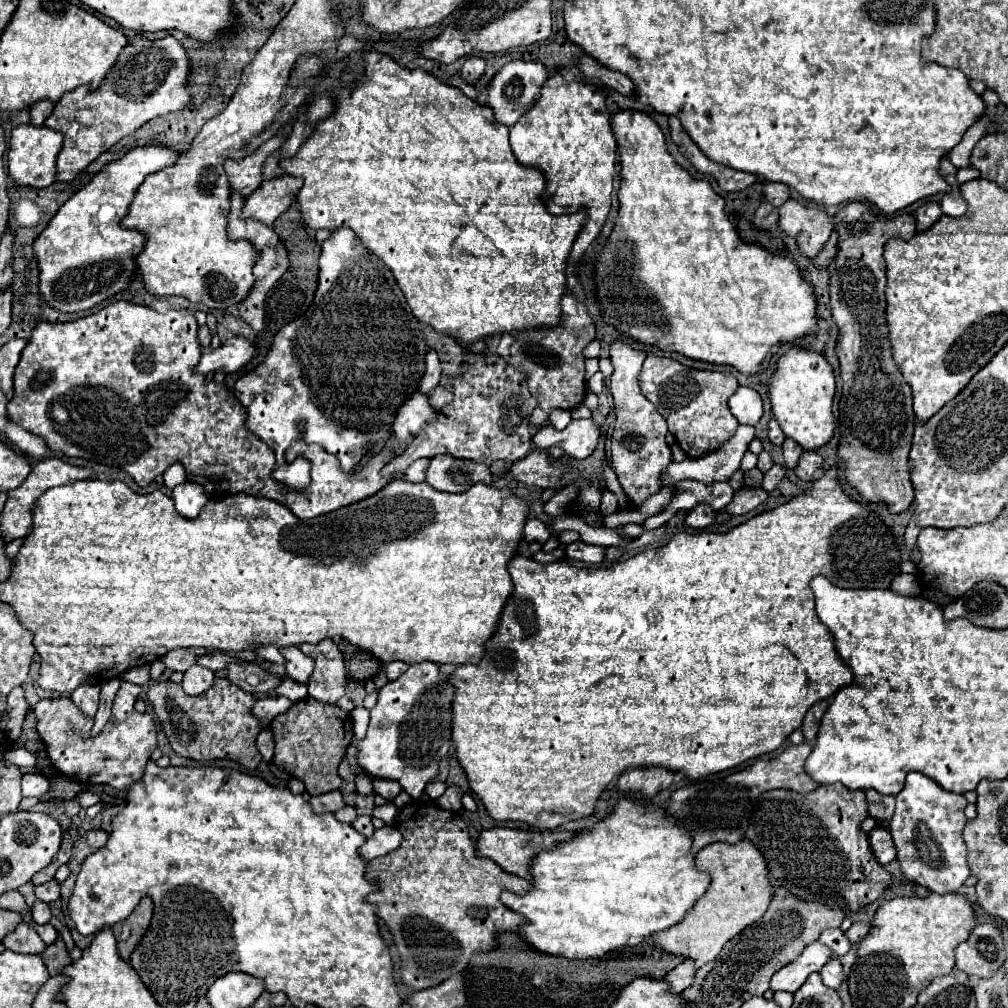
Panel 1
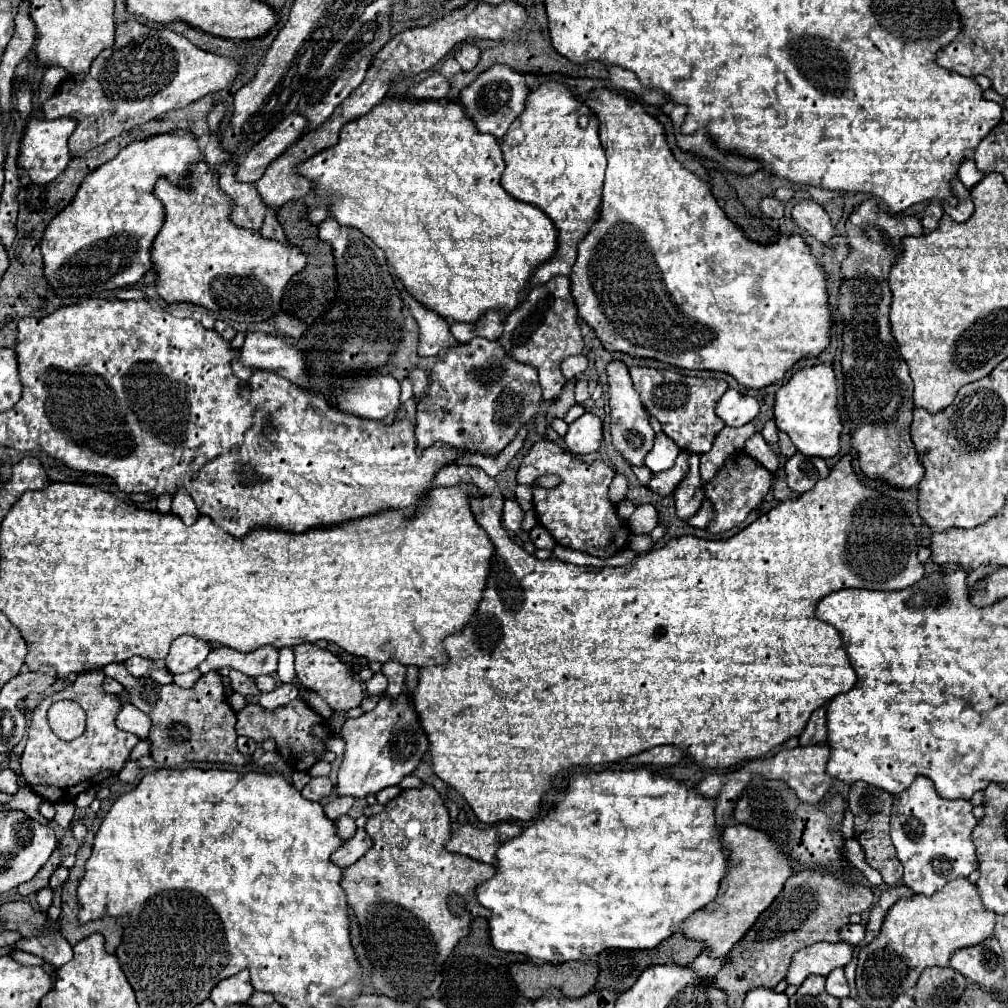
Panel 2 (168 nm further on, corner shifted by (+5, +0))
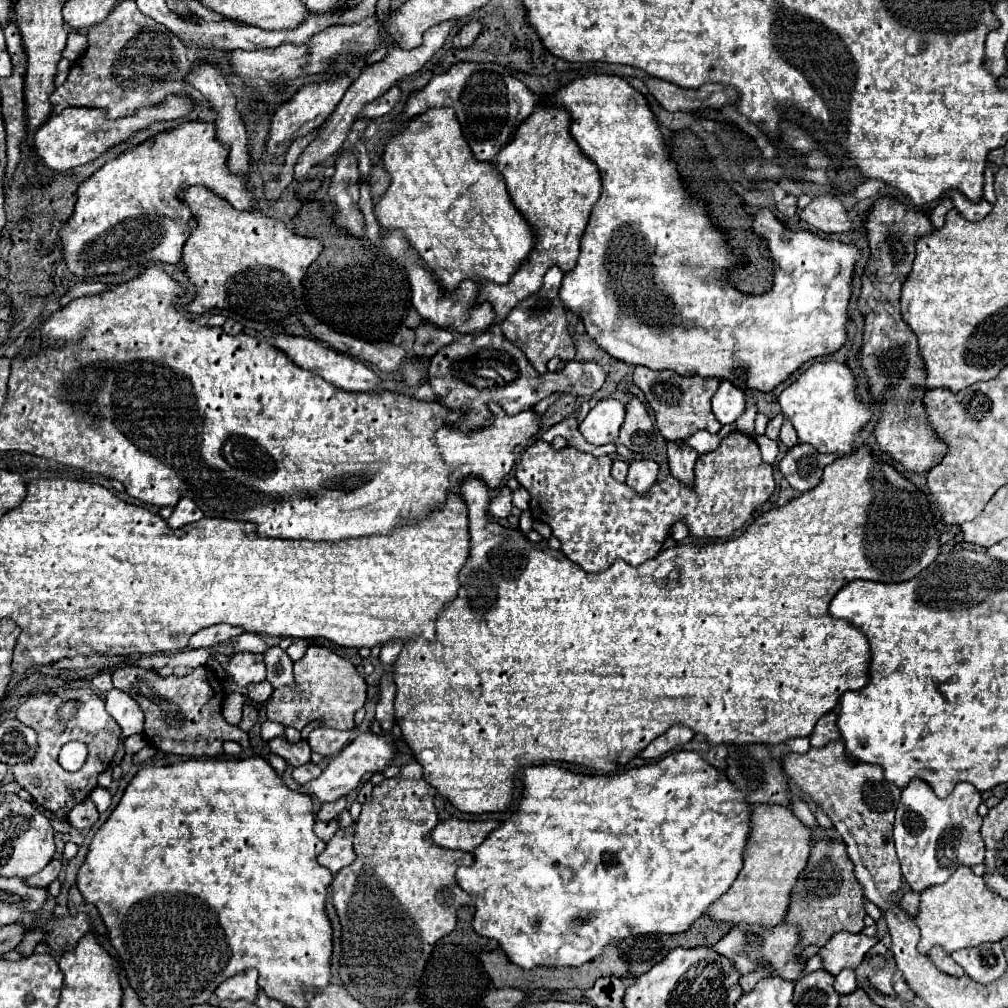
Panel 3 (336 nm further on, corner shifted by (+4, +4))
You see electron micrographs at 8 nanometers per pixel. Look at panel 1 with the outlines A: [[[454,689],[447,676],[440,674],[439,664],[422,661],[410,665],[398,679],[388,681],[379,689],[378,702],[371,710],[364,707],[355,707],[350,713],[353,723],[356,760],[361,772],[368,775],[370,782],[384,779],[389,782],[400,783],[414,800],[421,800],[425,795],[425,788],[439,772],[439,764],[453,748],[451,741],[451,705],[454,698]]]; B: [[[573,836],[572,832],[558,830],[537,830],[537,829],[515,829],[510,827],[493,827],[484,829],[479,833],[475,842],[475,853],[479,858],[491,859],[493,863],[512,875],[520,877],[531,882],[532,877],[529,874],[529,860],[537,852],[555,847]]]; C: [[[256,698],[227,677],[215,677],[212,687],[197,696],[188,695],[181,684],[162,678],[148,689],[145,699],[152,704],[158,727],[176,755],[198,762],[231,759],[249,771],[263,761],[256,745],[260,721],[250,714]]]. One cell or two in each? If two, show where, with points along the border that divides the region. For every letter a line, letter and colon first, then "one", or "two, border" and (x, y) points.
A: two, border (370, 710), (364, 736), (360, 741), (354, 742)
B: one
C: one

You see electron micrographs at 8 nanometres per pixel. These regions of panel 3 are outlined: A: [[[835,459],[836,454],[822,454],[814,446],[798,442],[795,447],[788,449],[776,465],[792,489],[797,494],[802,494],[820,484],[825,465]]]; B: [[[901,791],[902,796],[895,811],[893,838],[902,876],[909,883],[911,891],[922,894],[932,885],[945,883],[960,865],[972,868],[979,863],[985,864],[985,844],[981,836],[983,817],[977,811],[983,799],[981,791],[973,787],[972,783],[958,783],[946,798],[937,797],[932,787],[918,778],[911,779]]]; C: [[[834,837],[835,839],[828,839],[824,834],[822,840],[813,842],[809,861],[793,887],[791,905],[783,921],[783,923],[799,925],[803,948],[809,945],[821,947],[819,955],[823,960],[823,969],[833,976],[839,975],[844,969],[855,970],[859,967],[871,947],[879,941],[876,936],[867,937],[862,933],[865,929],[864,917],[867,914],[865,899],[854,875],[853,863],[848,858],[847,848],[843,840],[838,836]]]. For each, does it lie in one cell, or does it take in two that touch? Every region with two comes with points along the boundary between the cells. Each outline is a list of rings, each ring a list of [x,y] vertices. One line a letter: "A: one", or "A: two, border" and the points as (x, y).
A: one
B: one
C: two, border (861, 932), (852, 933), (840, 930), (821, 947)

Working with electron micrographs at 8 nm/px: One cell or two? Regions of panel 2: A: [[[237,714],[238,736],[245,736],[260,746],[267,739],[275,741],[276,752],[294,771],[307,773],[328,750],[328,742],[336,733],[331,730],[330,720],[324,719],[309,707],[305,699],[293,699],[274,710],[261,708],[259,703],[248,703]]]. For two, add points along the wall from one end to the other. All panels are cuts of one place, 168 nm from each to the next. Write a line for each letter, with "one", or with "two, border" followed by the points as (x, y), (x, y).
A: one

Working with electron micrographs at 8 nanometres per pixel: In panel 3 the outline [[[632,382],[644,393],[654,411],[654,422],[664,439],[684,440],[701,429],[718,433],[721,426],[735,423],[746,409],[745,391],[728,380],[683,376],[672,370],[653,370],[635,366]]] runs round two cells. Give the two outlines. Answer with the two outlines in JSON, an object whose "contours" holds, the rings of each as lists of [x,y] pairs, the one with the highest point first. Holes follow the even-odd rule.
{"contours":[[[[635,366],[631,381],[640,389],[640,392],[644,393],[645,400],[654,410],[655,426],[664,439],[688,439],[701,429],[714,434],[720,431],[720,422],[711,408],[711,399],[718,390],[719,379],[697,375],[683,376],[672,370],[653,370]]],[[[720,380],[711,399],[711,408],[721,426],[735,423],[746,409],[745,391],[735,387],[728,380]]]]}

